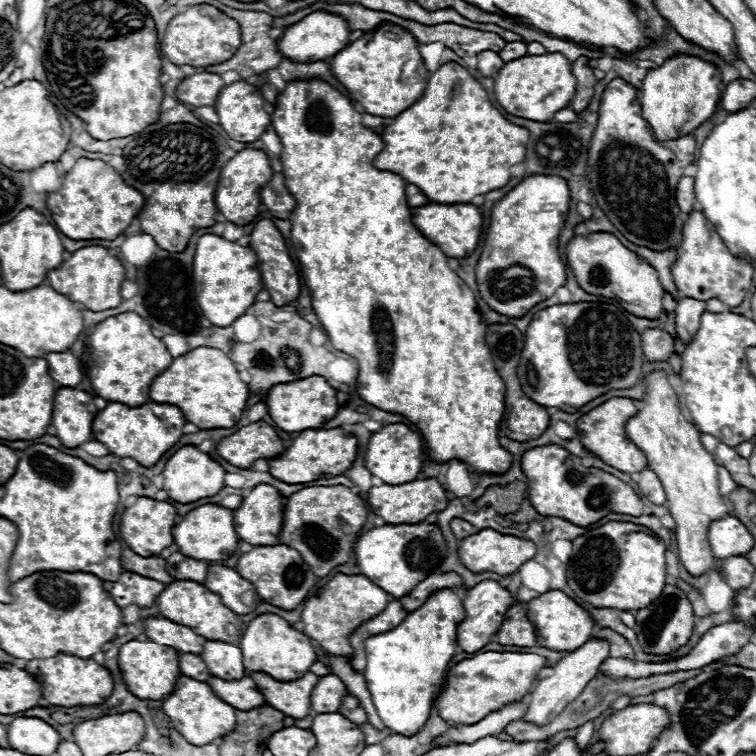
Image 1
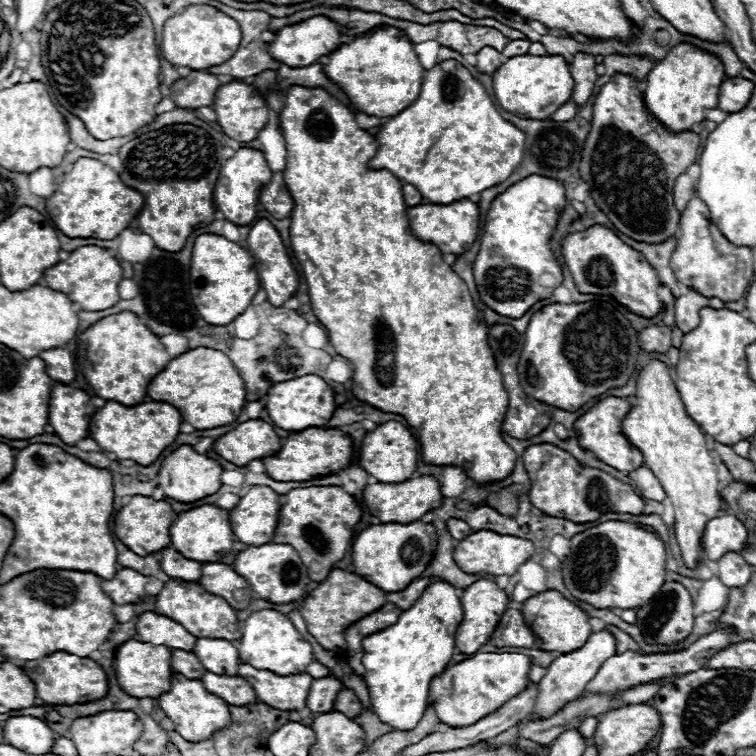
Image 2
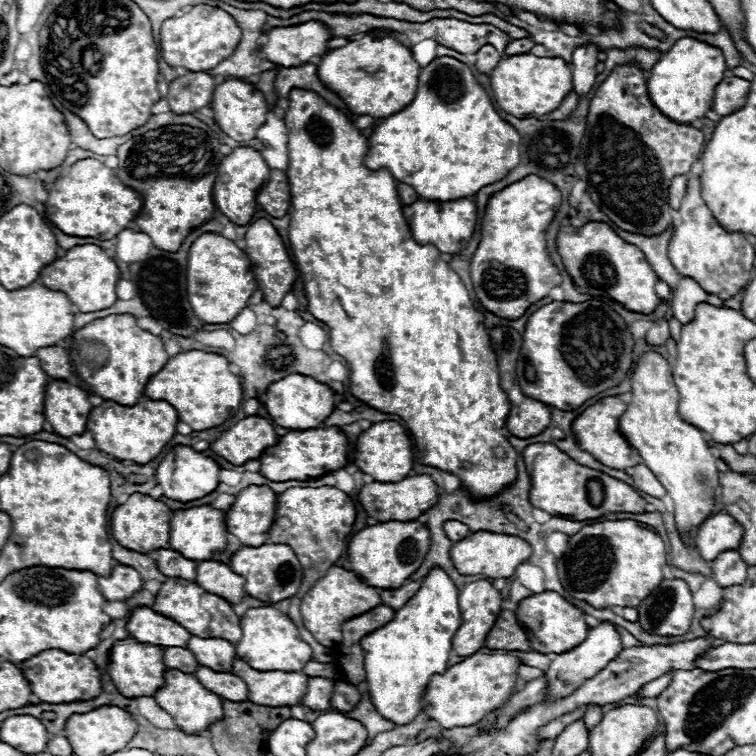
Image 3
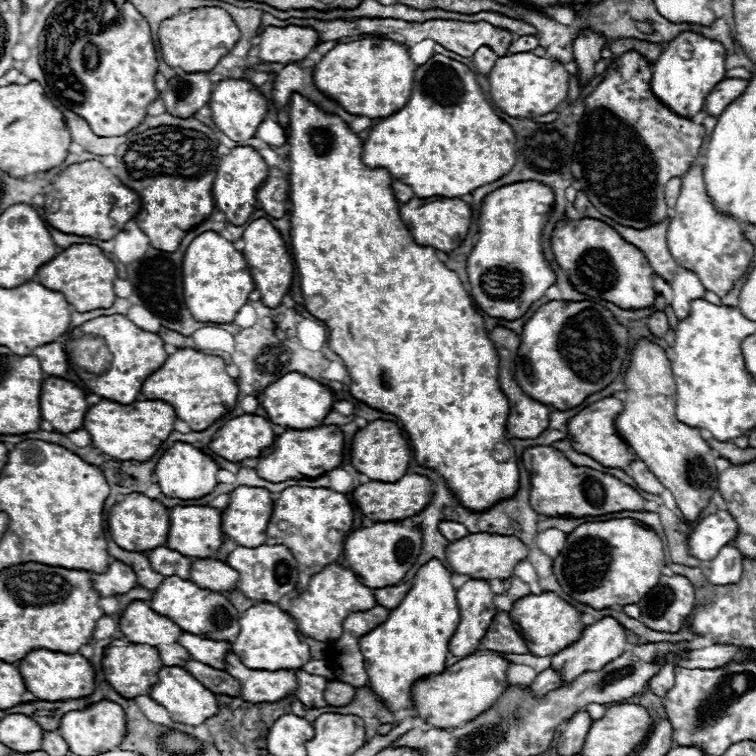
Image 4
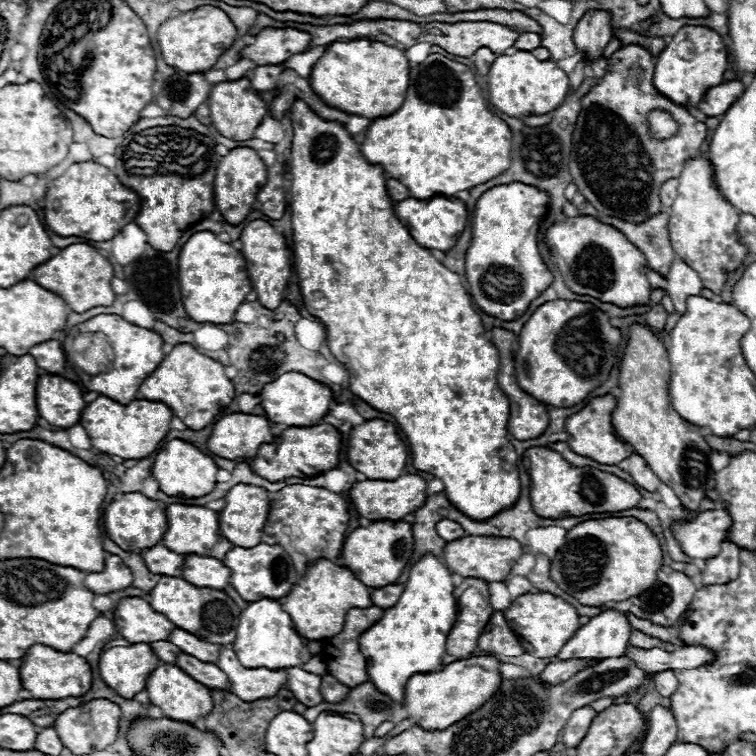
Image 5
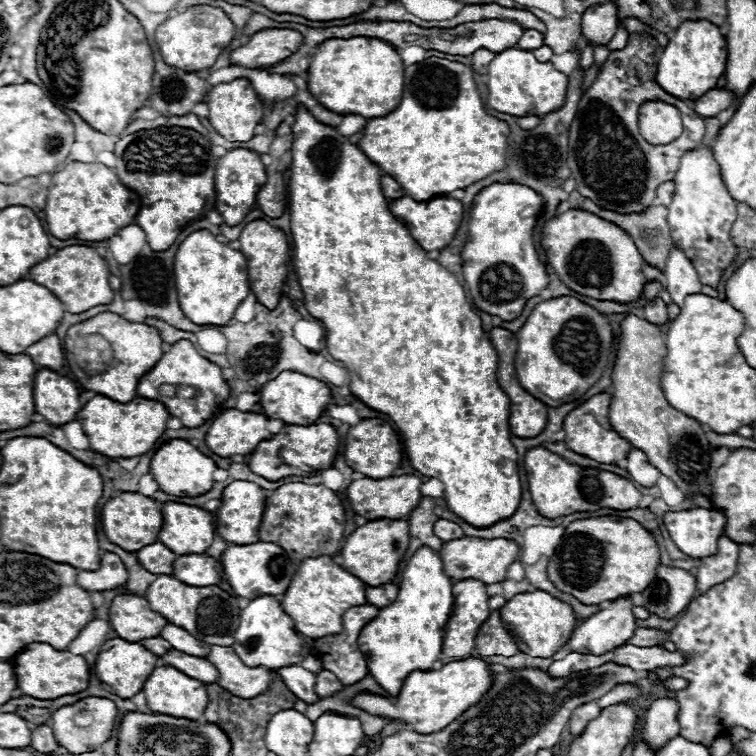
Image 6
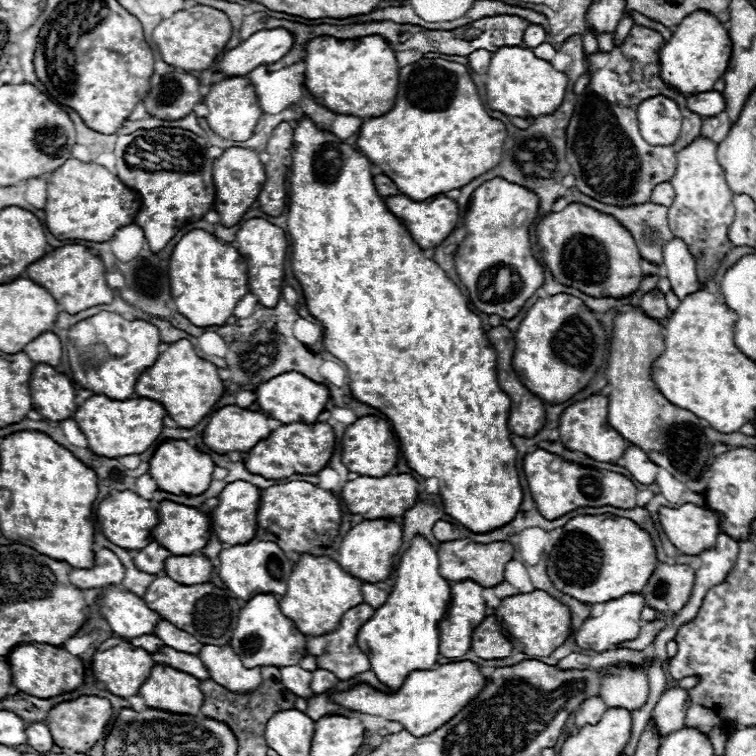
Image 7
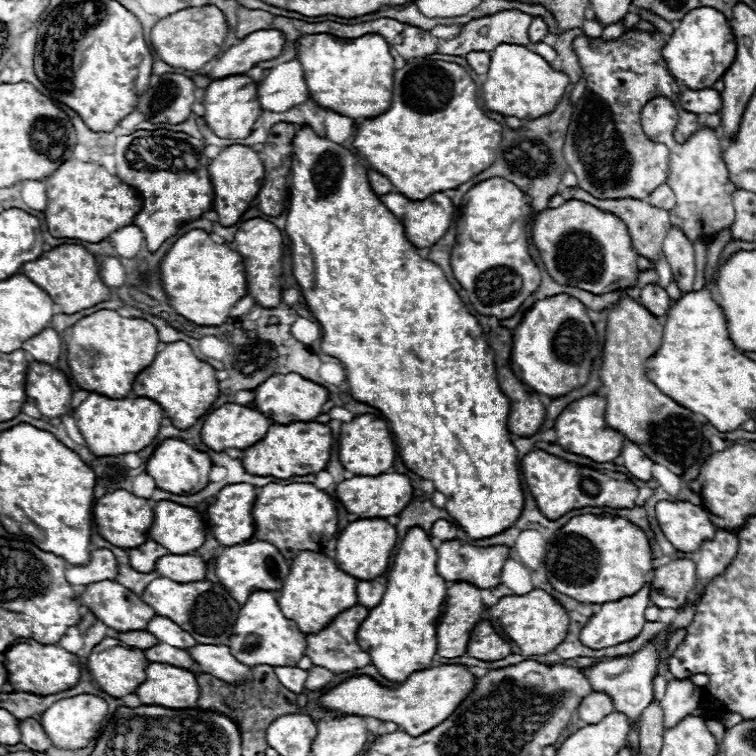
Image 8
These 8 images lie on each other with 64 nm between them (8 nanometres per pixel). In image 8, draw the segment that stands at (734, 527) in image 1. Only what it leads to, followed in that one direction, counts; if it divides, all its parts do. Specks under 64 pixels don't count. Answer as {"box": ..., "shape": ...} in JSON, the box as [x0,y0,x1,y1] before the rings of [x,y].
{"box":[656,500,716,552],"shape":[[[660,500],[656,504],[656,520],[666,540],[682,552],[694,552],[704,540],[712,540],[716,526],[702,506],[682,500]]]}

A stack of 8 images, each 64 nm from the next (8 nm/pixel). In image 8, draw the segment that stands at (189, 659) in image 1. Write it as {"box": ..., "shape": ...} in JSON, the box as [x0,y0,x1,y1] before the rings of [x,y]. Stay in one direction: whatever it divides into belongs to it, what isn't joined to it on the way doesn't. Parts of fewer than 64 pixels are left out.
{"box":[116,632,158,650],"shape":[[[118,632],[118,636],[116,636],[120,642],[124,642],[124,644],[128,644],[128,646],[136,646],[136,648],[140,648],[140,650],[144,650],[144,648],[150,648],[150,646],[154,646],[158,640],[150,634],[150,632]]]}

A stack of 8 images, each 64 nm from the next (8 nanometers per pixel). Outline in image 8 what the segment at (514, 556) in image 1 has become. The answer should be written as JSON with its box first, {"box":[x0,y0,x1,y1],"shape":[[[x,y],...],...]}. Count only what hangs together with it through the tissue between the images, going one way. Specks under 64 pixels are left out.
{"box":[436,540,508,588],"shape":[[[446,540],[438,546],[438,560],[436,570],[438,574],[448,582],[468,582],[476,588],[494,588],[500,584],[502,566],[508,558],[506,546],[490,546],[490,548],[478,548],[472,544],[466,544],[462,540]]]}

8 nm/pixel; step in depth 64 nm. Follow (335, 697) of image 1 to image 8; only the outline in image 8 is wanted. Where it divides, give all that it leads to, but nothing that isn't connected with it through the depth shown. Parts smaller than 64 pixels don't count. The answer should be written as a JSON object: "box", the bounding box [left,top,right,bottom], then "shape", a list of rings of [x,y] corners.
{"box":[274,666,308,694],"shape":[[[276,666],[274,672],[276,672],[276,678],[280,680],[280,684],[284,684],[288,690],[292,690],[296,694],[306,692],[306,688],[304,688],[306,678],[308,678],[306,670],[300,670],[296,666]]]}

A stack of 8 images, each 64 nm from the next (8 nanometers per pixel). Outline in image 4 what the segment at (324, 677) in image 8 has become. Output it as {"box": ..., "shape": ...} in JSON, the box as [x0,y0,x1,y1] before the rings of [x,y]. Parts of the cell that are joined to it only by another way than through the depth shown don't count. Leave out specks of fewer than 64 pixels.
{"box":[324,680,356,706],"shape":[[[338,680],[326,682],[324,698],[330,706],[344,706],[354,698],[354,694],[356,694],[356,688],[352,688],[350,684],[344,684],[344,682],[338,682]]]}

